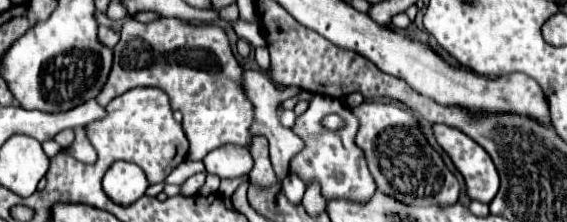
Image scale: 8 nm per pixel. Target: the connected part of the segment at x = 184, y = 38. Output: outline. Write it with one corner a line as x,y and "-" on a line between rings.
160,17
148,23
126,19
120,27
120,41
114,45
108,85
104,85
96,101
108,105
114,97
134,87
160,87
168,93
172,111
182,113
184,133
190,141
188,157
192,161
202,161
206,153
224,143
248,147
252,105
242,91
242,67
220,25
196,25
174,17

